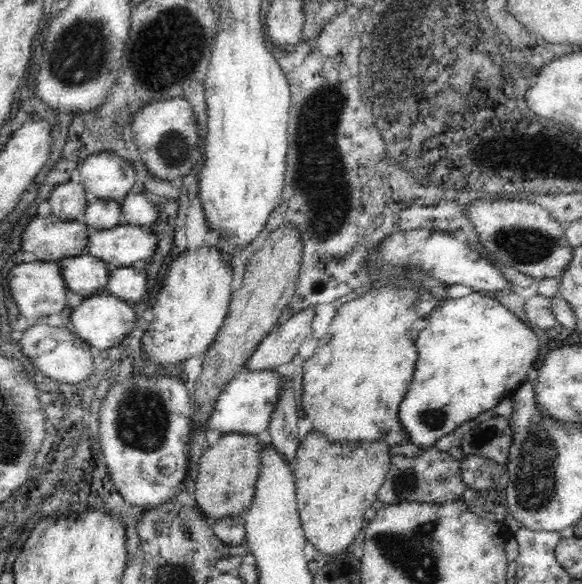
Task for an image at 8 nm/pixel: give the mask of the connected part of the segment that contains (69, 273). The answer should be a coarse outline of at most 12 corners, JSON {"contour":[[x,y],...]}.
{"contour":[[83,253],[60,261],[70,296],[105,292],[111,267]]}

